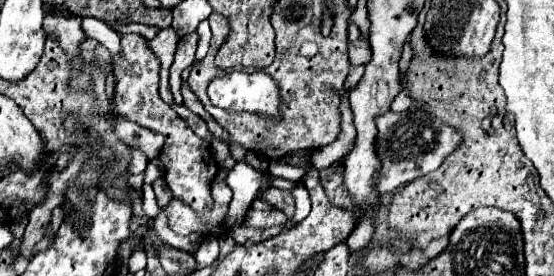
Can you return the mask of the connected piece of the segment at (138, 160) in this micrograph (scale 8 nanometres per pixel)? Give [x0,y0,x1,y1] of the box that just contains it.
[131,150,149,174]

